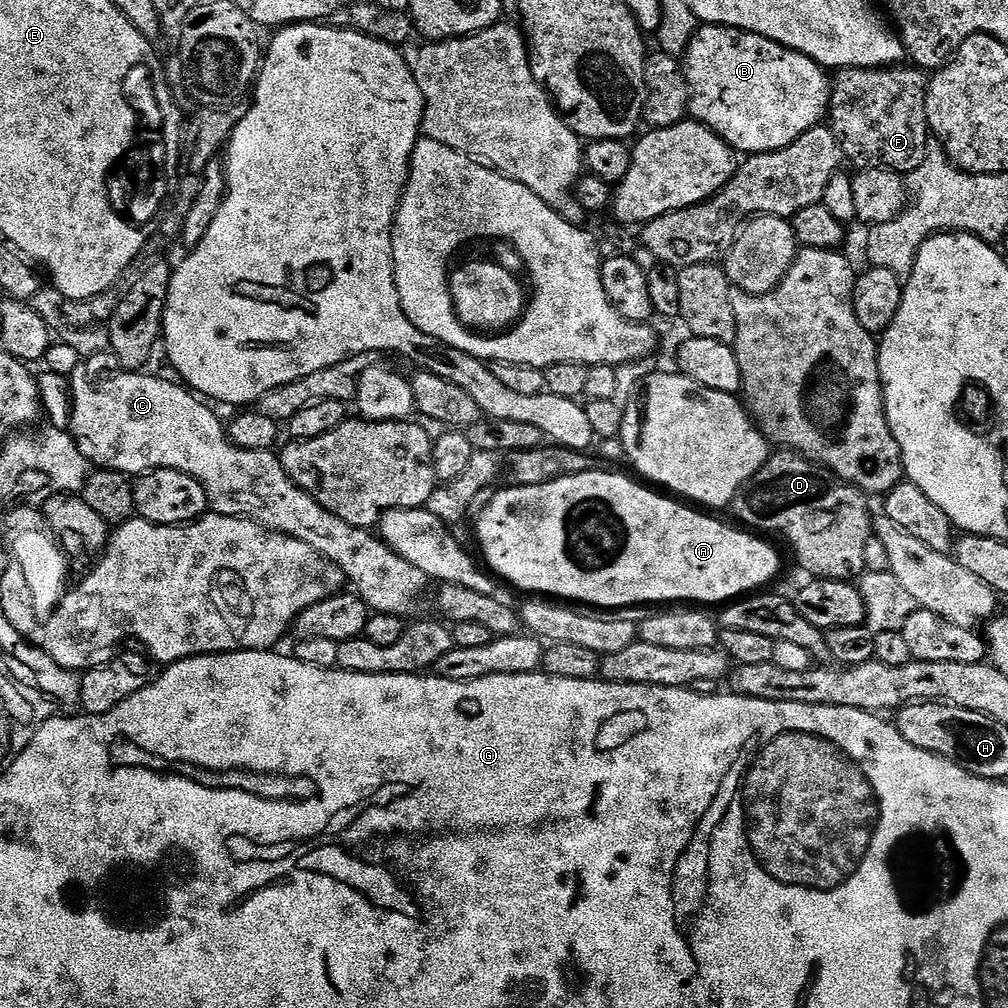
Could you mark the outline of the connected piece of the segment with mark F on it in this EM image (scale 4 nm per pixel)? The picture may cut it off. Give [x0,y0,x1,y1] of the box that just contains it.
[826,66,930,174]

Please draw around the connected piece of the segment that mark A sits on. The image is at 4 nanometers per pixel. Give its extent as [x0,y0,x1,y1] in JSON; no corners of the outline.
[476,470,780,610]

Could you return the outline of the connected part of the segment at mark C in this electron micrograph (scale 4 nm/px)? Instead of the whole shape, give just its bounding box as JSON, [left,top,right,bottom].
[70,370,430,618]

